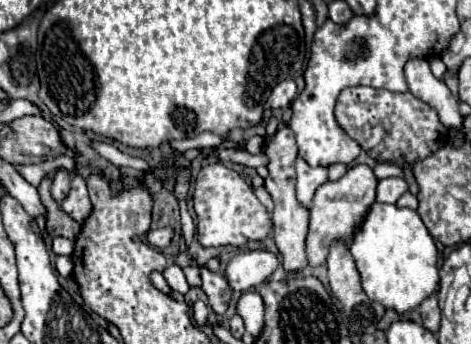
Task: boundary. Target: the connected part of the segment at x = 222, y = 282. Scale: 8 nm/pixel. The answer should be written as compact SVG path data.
M200 267L200 275L202 275L202 291L208 297L208 305L218 315L224 315L232 299L232 291L226 279L220 273L210 273L206 267Z

